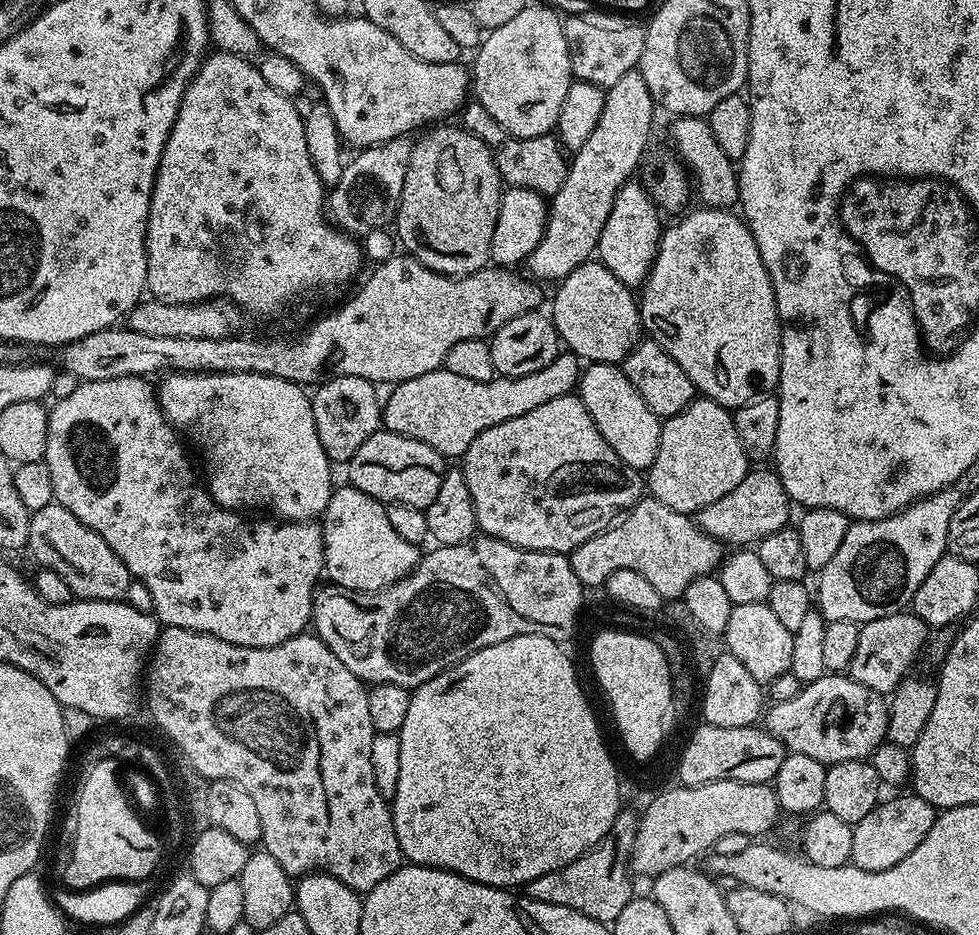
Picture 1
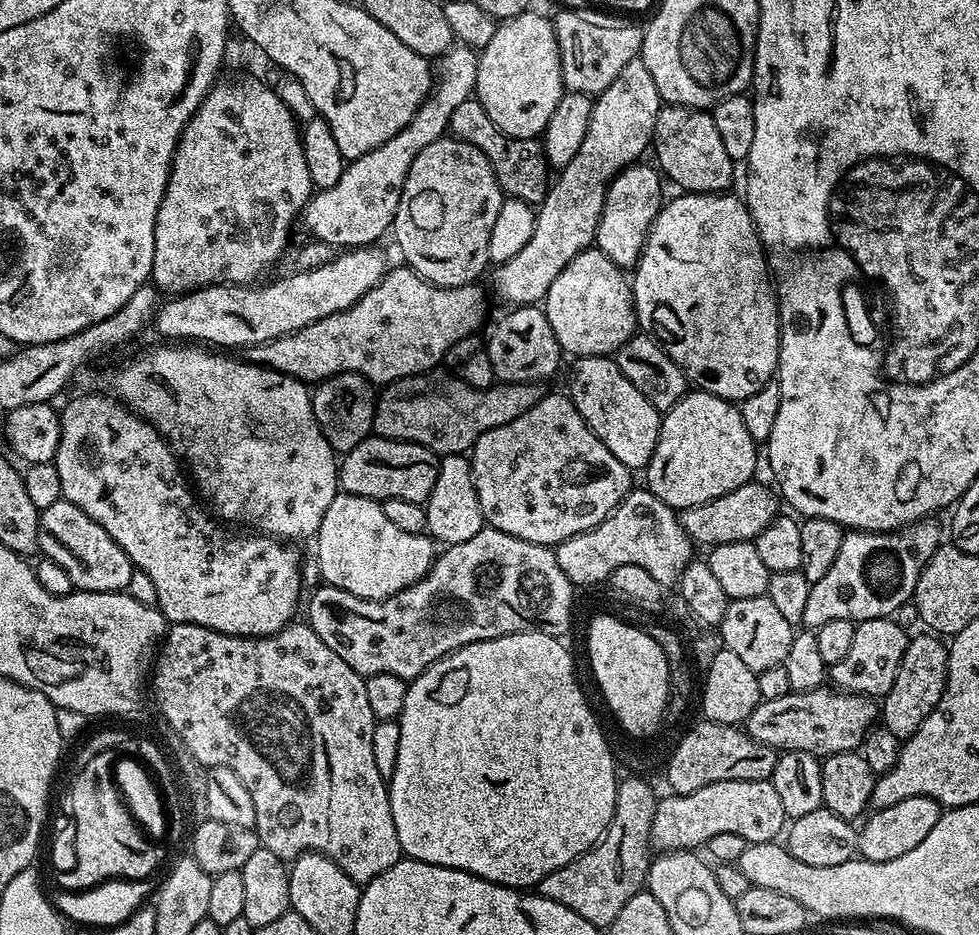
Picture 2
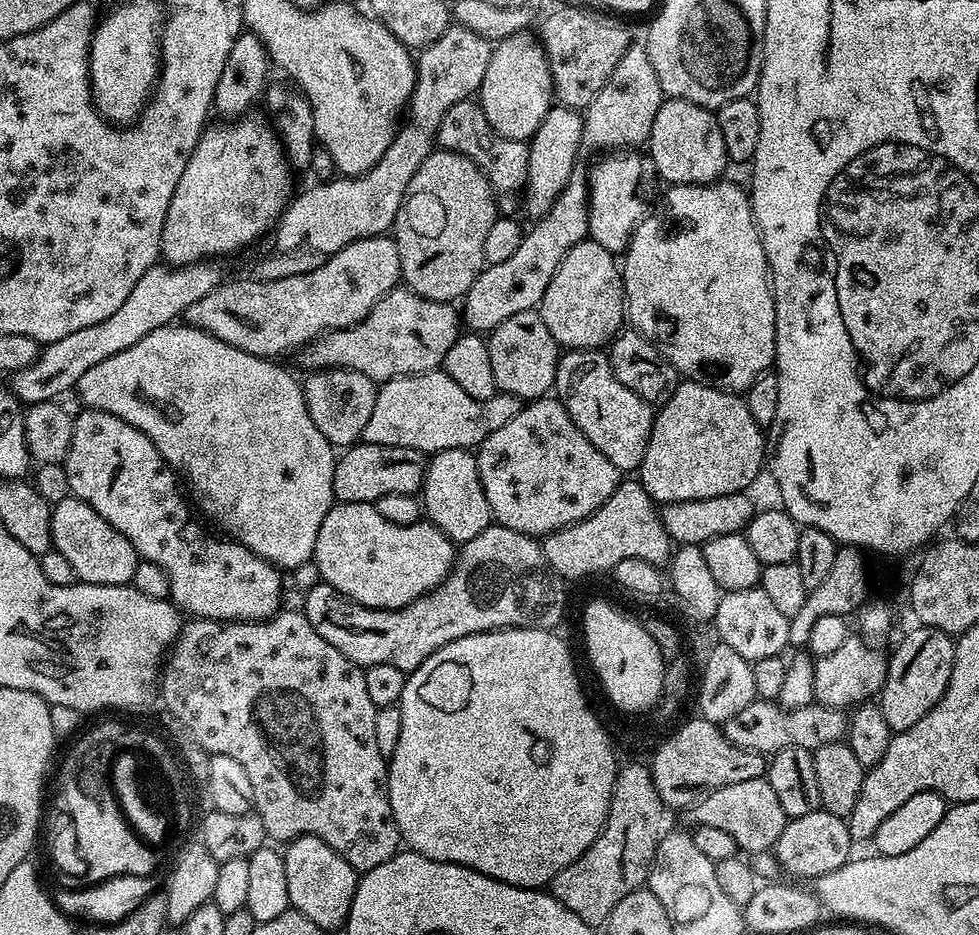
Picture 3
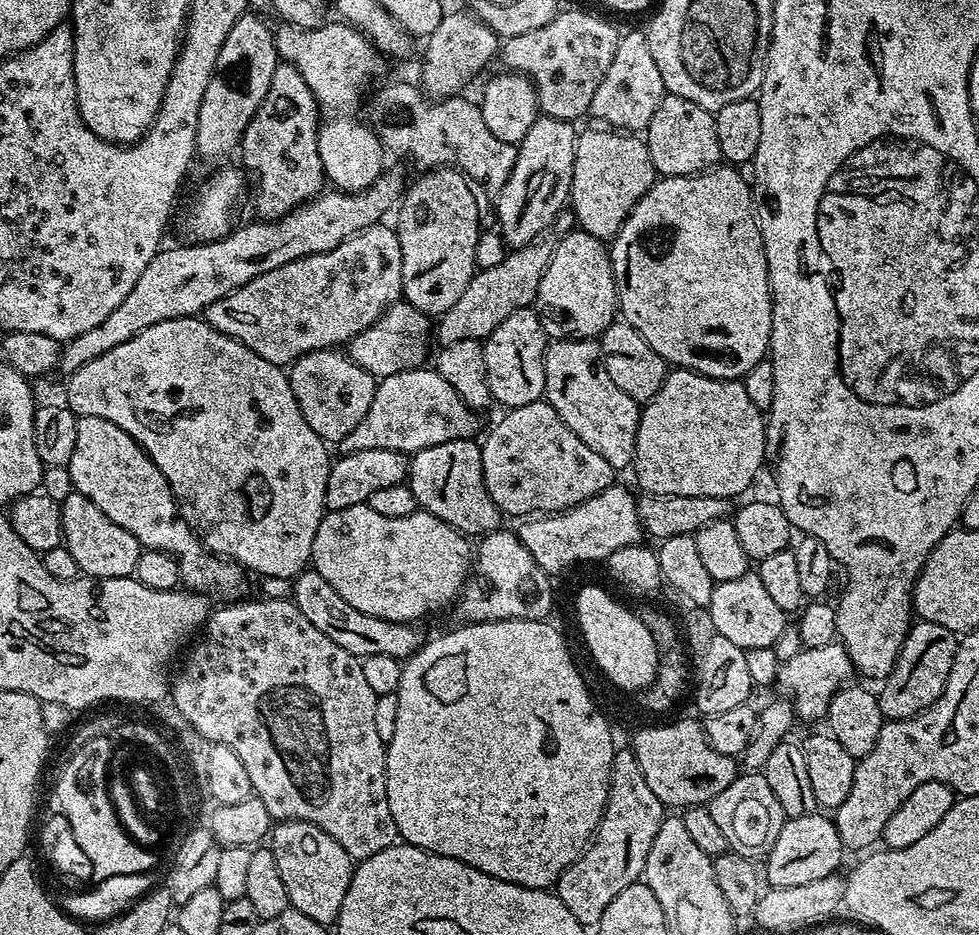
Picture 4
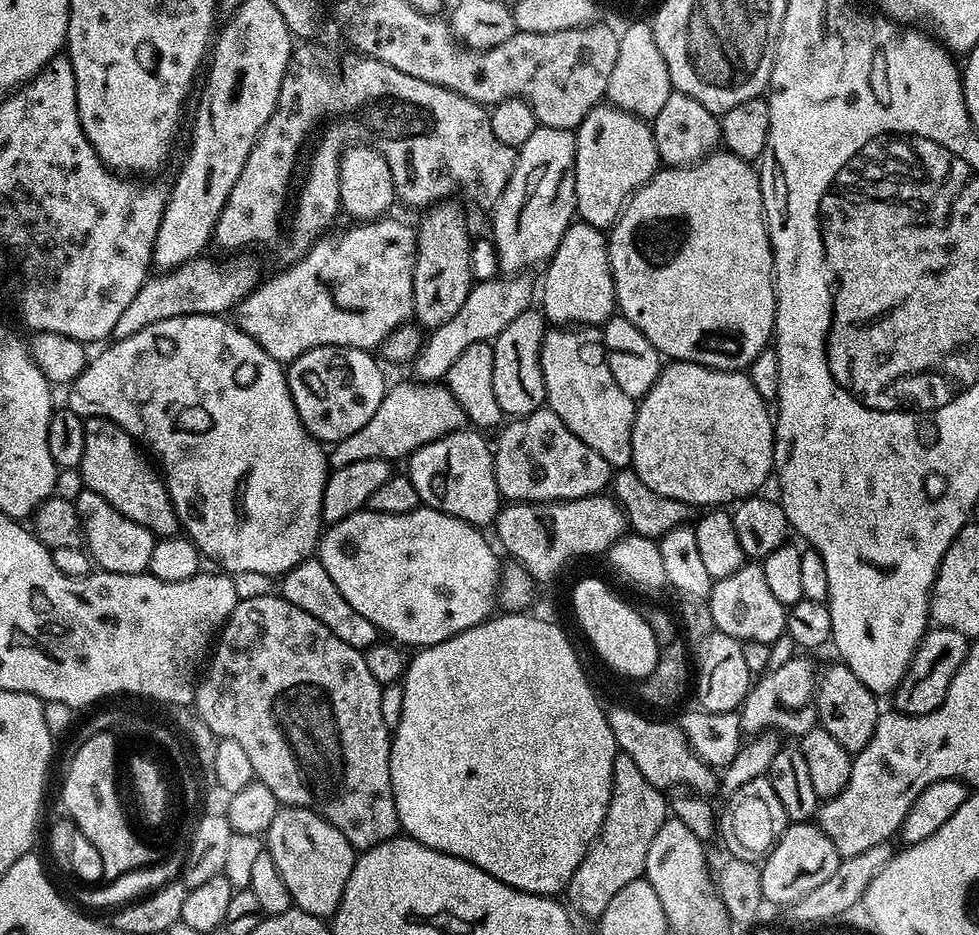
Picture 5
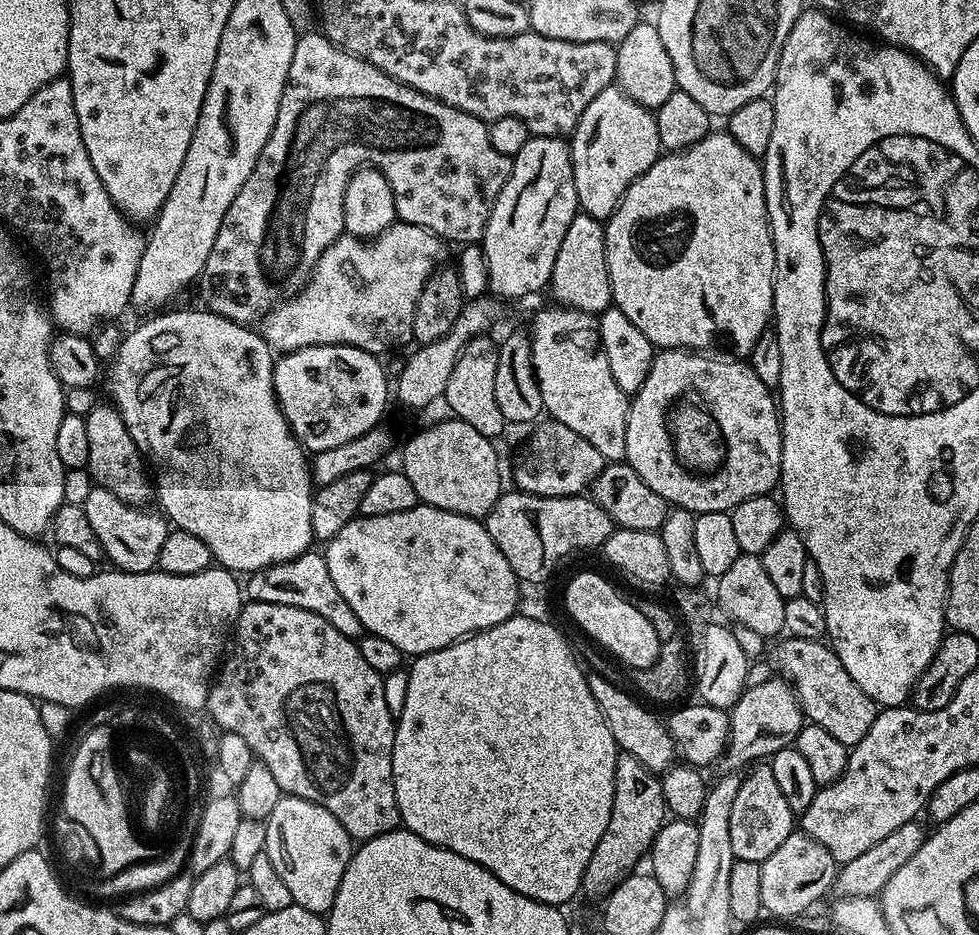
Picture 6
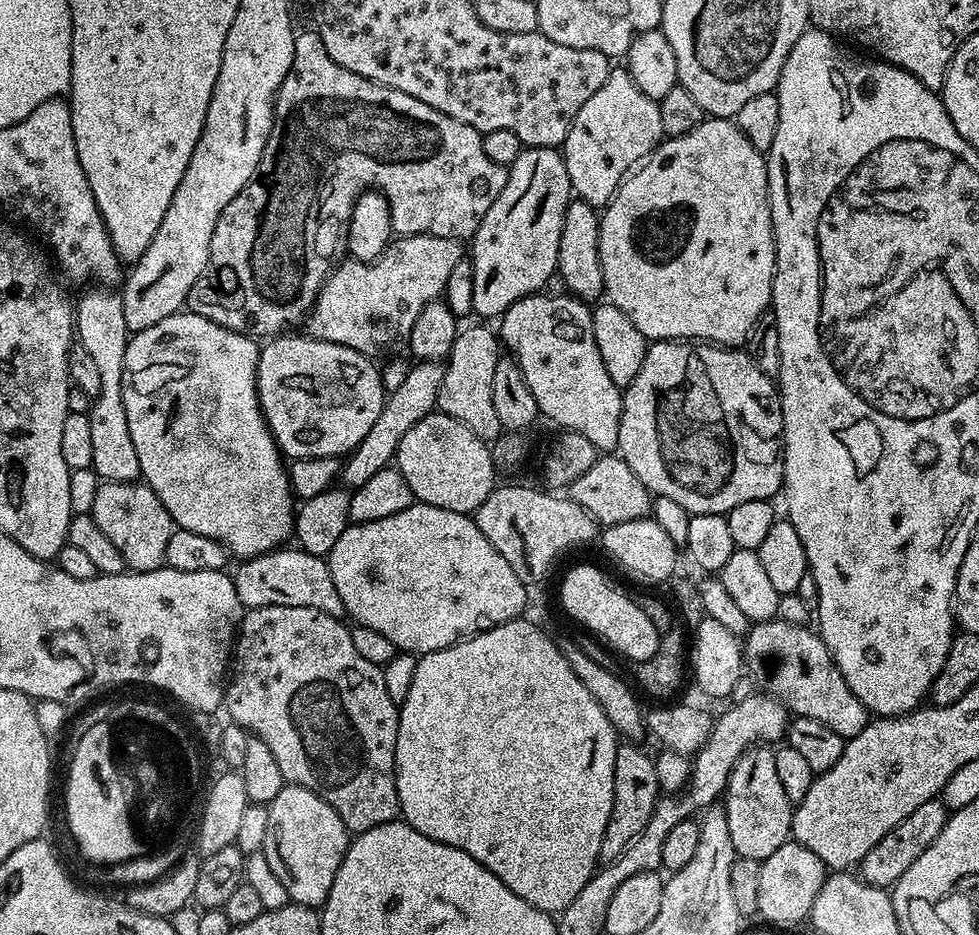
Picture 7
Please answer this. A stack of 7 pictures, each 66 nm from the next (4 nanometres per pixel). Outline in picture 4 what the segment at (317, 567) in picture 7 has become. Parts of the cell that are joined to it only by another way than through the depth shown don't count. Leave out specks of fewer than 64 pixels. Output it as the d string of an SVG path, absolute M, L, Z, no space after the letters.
M315 570L301 572L295 577L294 584L294 603L298 610L302 610L302 614L306 614L306 618L310 618L310 622L314 622L314 626L318 626L318 630L326 634L326 638L334 638L334 642L338 642L342 650L350 650L350 654L361 658L386 654L401 662L420 651L422 639L420 640L420 632L416 629L419 627L415 623L399 624L362 614L362 610L354 610L354 606L350 606L350 602L346 602L346 598L342 598L342 594L338 594L338 590L334 590L334 586L330 586L330 582L326 582L326 578L322 578L322 574Z

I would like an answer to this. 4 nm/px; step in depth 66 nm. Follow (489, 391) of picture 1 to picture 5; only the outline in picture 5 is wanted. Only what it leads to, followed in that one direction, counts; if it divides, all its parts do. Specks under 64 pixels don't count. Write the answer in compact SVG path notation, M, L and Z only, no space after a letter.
M411 382L412 384L396 384L387 389L378 402L378 410L374 410L374 418L362 426L362 430L354 430L350 438L342 438L331 445L327 453L332 468L350 466L350 462L366 462L366 458L378 458L389 462L403 461L417 452L422 446L434 442L451 432L459 432L468 424L468 416L458 406L454 394L440 382Z

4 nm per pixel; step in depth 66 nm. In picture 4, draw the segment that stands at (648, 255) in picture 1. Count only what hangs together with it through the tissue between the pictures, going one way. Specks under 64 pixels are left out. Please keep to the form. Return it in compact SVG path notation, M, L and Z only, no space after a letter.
M623 130L588 132L576 142L570 208L576 211L579 231L608 242L619 234L638 201L651 190L658 173L639 135Z

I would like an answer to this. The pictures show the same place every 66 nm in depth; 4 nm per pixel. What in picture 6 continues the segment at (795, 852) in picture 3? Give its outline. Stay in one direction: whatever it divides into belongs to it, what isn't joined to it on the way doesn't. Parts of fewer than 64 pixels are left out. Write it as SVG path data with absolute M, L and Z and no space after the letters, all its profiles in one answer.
M793 830L760 864L762 870L762 906L767 915L772 918L788 918L784 916L800 916L811 904L816 904L835 885L838 865L830 858L830 850L814 838L810 838L802 830Z

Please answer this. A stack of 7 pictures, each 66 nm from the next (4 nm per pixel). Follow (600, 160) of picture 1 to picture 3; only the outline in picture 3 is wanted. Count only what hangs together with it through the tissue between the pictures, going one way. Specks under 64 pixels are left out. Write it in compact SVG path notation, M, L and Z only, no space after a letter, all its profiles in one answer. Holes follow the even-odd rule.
M633 44L626 54L622 54L622 62L614 66L614 74L610 74L606 86L602 86L602 90L598 90L595 98L583 109L583 151L636 150L647 145L654 116L665 99L658 74L654 74L654 66L650 66L647 47ZM578 166L572 171L554 206L550 206L548 213L533 224L536 225L523 233L518 250L514 250L506 262L487 265L474 286L470 286L462 300L465 329L476 334L488 334L513 314L533 311L542 294L546 294L546 286L550 286L550 278L554 278L562 258L566 258L568 251L578 246L578 242L589 239L588 177L583 167Z

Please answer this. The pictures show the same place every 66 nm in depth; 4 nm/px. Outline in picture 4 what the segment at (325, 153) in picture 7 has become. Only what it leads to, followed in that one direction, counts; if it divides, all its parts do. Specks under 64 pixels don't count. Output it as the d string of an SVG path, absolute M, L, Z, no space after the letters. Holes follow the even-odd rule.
M277 63L270 90L257 110L256 117L244 131L244 139L238 145L239 155L244 155L243 167L250 176L252 171L252 176L256 179L256 212L261 221L282 219L286 213L293 212L301 204L315 200L325 187L324 166L318 152L320 122L320 107L316 104L316 98L302 74L293 64ZM388 84L375 89L371 123L381 144L389 153L412 155L416 160L425 160L428 166L458 168L487 191L489 188L492 194L499 194L516 165L517 145L502 142L490 131L475 99L464 100L459 95L433 100L413 84Z

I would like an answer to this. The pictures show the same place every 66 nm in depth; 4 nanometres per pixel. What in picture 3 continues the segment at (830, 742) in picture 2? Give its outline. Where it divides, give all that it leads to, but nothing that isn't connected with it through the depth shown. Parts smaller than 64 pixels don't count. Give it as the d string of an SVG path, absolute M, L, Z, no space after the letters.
M754 699L750 706L738 710L734 718L724 721L722 731L734 746L765 754L775 754L783 748L815 750L835 740L843 741L848 731L849 717L839 708L827 708L815 702L801 708L782 708L779 703Z

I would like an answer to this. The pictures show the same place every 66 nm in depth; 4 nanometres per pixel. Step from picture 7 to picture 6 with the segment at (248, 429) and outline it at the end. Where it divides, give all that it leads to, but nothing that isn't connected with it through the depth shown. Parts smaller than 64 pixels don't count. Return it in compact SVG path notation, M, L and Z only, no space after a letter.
M201 308L201 310L178 310L176 312L168 312L160 316L156 316L138 328L134 329L129 335L128 333L121 339L119 350L113 355L114 360L110 372L106 374L106 380L108 376L108 390L111 394L109 396L111 401L120 412L120 416L123 421L126 422L126 428L130 431L130 436L133 438L135 444L138 446L141 455L147 458L149 463L152 462L156 468L156 476L154 472L154 490L156 493L156 500L160 502L159 507L164 511L165 517L176 527L186 530L190 534L197 535L201 538L202 542L205 542L206 546L210 547L213 561L219 566L227 569L228 571L235 572L237 574L251 574L259 569L269 568L270 565L277 565L278 562L292 561L294 558L298 558L302 553L309 551L313 547L314 537L312 535L312 523L310 522L310 514L312 513L312 497L314 495L314 485L312 482L312 470L310 467L309 453L301 446L296 440L296 436L289 429L289 424L285 420L284 412L280 409L280 404L277 402L276 391L273 388L273 366L275 364L275 357L273 349L269 347L264 337L251 327L234 323L230 319L222 315L214 315L213 312L209 312L207 309Z

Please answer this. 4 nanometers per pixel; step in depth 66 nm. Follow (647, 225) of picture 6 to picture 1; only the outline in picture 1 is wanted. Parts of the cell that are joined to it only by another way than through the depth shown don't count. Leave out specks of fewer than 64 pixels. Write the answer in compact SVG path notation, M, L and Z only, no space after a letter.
M697 207L677 224L672 224L669 228L667 225L663 229L656 262L638 296L640 322L643 331L657 344L661 344L666 350L666 354L670 354L670 358L674 358L674 362L678 362L678 366L682 366L682 370L686 370L686 374L694 382L697 393L703 394L707 399L717 400L726 409L735 410L742 407L743 404L751 404L753 400L771 393L779 385L780 315L776 309L776 295L772 289L772 279L768 277L768 271L762 262L762 254L754 242L754 234L749 230L747 223L735 211L726 208Z

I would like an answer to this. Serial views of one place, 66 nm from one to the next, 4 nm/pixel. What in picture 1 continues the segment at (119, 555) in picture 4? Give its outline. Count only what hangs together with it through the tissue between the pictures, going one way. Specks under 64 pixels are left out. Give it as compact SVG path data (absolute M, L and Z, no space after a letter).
M50 503L30 515L30 538L27 551L37 560L40 568L49 568L70 586L73 597L82 600L124 600L126 590L132 584L130 570L106 546L106 542L90 526L78 522L66 506Z

